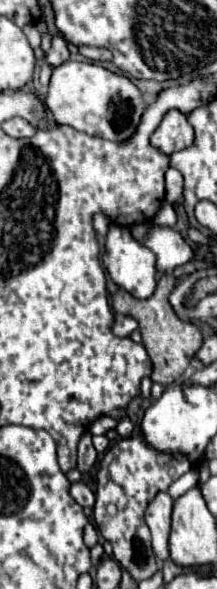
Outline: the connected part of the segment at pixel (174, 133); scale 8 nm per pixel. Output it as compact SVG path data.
M171 109L165 113L163 121L151 135L151 145L161 149L163 153L171 155L175 151L191 147L193 139L195 139L195 133L187 121L187 115L177 109Z

